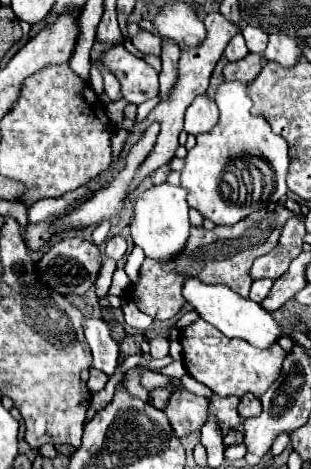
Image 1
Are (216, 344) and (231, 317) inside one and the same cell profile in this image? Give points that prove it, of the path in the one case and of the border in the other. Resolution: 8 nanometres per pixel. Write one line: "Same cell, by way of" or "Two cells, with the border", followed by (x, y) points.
Two cells, with the border (199, 318), (213, 325), (226, 337), (243, 339), (254, 347), (266, 350), (269, 349), (269, 346), (277, 344)

